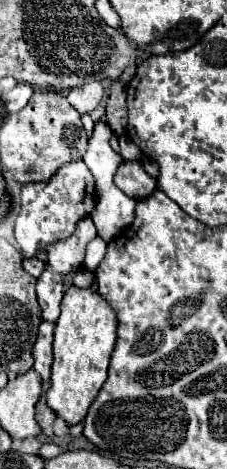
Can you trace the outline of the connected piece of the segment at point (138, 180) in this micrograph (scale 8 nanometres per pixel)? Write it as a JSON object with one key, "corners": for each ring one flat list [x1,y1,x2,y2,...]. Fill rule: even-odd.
{"corners":[[123,160,123,164,117,168,117,174,113,176,113,182,129,198,135,200,143,200,151,196,157,188,157,180,143,170,139,160]]}

